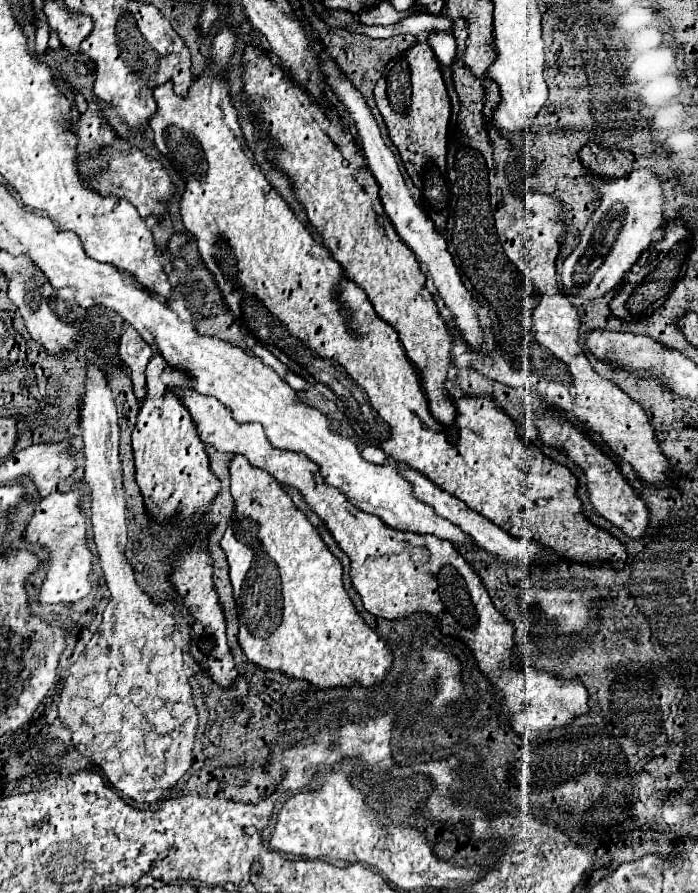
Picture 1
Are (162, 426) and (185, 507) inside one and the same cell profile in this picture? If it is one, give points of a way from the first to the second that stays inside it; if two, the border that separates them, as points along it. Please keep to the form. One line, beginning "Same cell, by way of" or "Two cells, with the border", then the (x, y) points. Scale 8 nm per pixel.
Same cell, by way of (178, 478), (190, 492)

